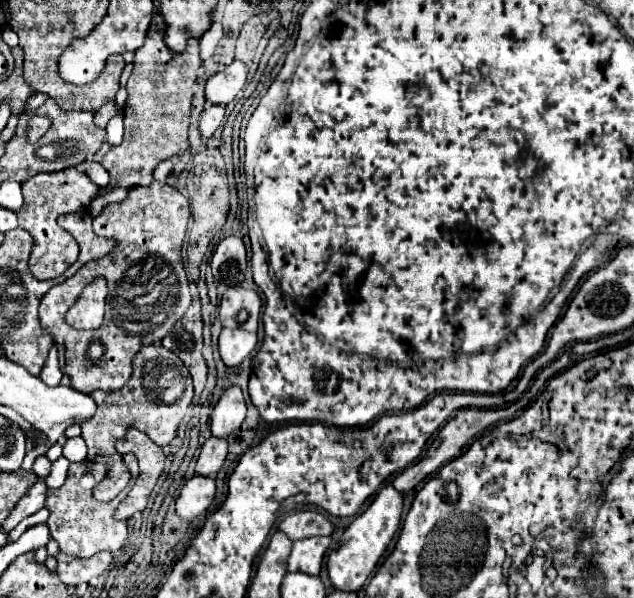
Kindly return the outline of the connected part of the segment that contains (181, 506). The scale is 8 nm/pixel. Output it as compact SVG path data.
M192 475L192 479L186 481L186 485L180 491L180 497L176 499L176 513L184 521L192 521L212 503L214 493L216 493L214 477Z

